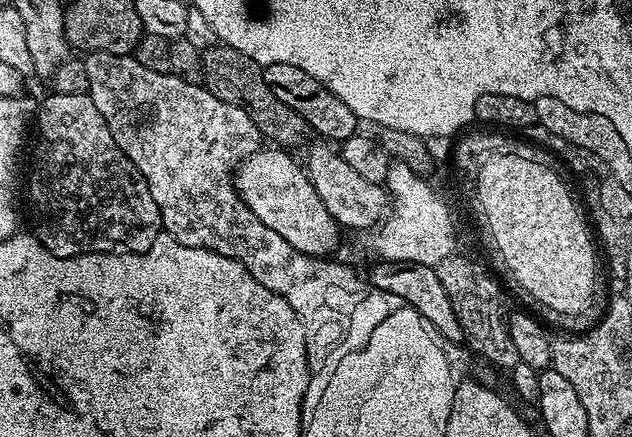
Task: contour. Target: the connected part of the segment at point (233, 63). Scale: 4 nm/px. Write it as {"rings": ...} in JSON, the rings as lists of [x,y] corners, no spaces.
{"rings":[[[214,44],[202,51],[203,55],[203,82],[217,100],[225,104],[233,104],[233,108],[241,108],[249,120],[259,129],[260,135],[267,138],[268,143],[279,148],[292,148],[298,142],[308,141],[309,127],[306,120],[297,116],[289,104],[277,100],[277,95],[271,91],[269,84],[263,79],[263,67],[257,65],[245,52],[237,52],[237,48],[229,48],[222,44]]]}

